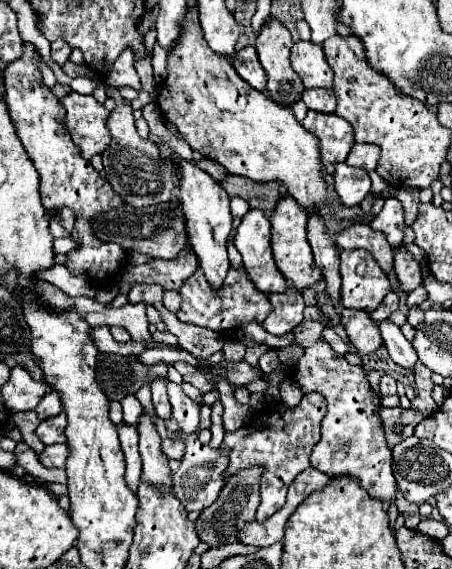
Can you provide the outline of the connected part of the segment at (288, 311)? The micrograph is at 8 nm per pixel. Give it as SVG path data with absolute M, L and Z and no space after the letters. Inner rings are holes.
M289 287L285 293L269 295L269 301L273 305L273 311L263 321L267 333L285 335L303 321L303 295L295 287Z

